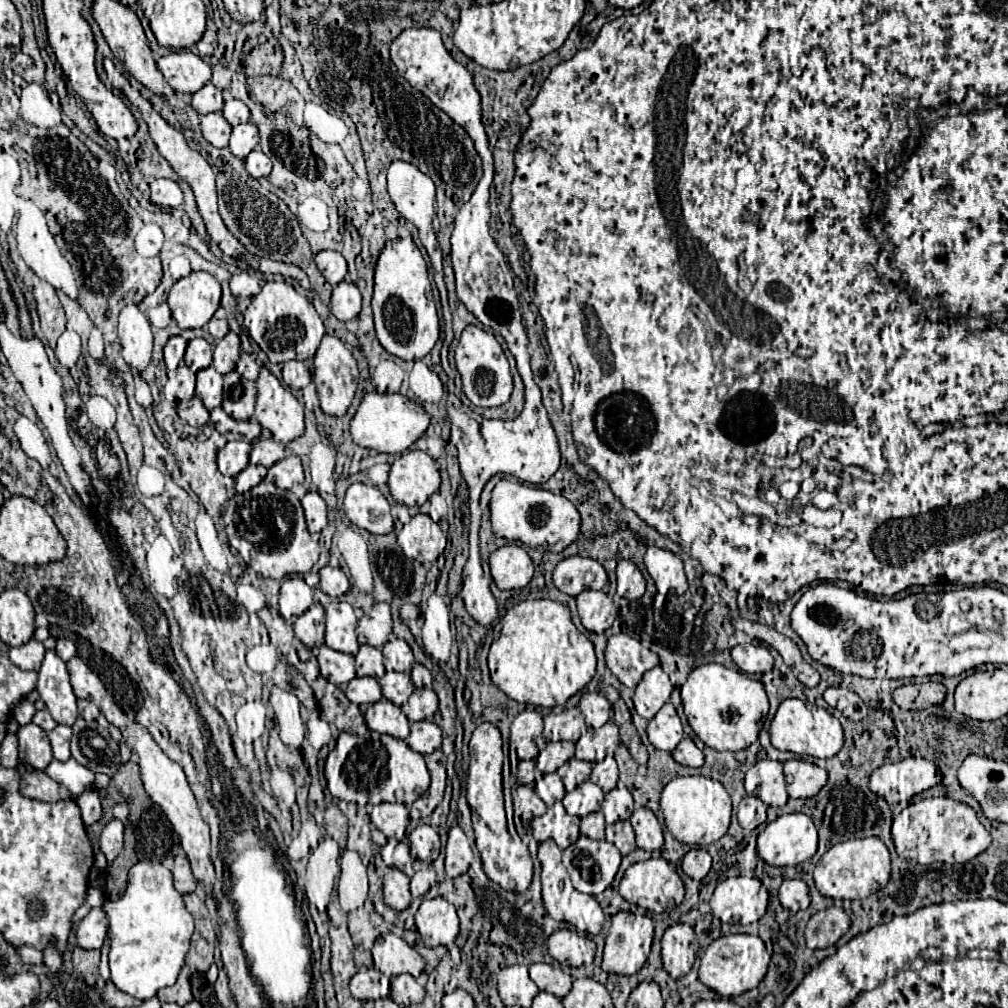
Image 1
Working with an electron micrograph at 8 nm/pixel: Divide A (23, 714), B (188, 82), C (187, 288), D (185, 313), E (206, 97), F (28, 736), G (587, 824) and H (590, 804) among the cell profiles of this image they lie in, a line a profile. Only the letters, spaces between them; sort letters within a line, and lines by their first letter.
A
B
C D
E
F
G
H

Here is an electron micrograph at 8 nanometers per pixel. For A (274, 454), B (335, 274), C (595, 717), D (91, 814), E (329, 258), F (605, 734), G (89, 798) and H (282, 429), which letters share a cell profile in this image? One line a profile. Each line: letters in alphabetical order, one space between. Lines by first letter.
A
B E
C
D G
F
H

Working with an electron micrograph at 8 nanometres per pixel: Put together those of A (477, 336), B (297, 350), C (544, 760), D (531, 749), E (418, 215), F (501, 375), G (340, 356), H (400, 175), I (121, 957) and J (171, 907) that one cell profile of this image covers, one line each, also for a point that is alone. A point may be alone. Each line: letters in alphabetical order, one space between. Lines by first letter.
A F
B
C
D
E H
G
I J

